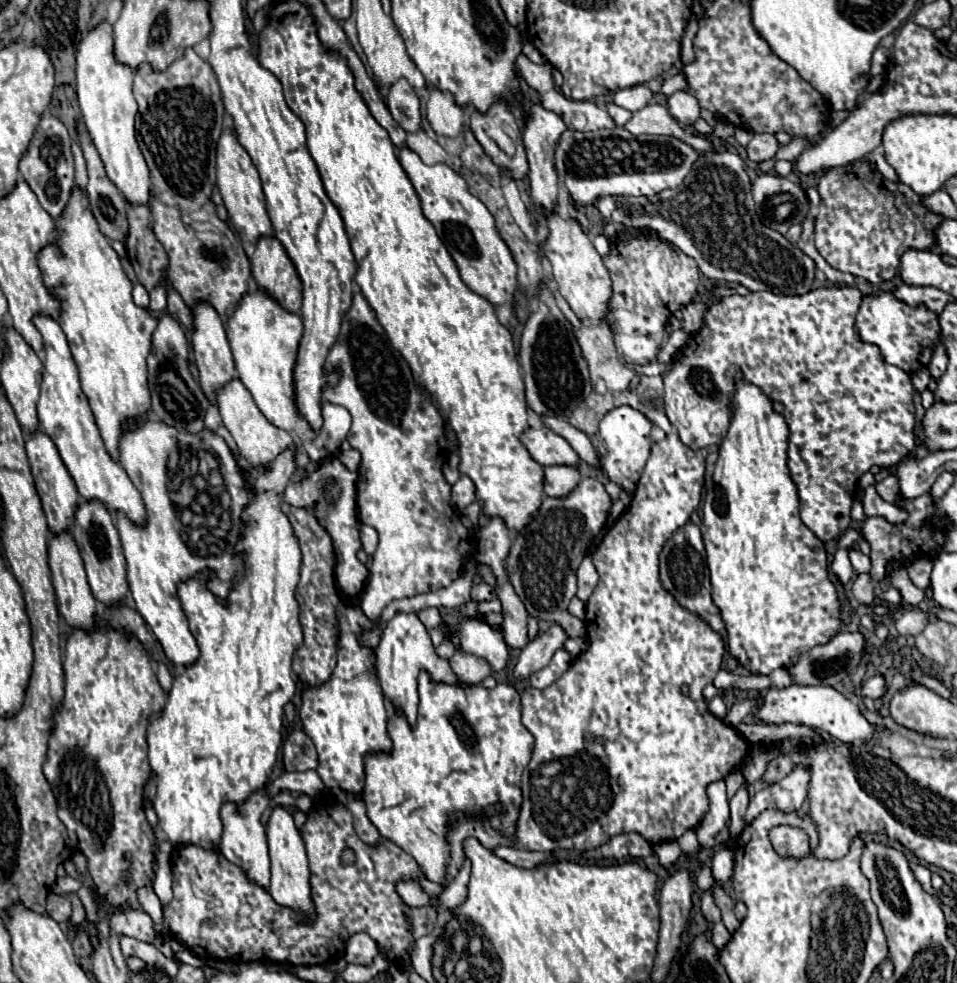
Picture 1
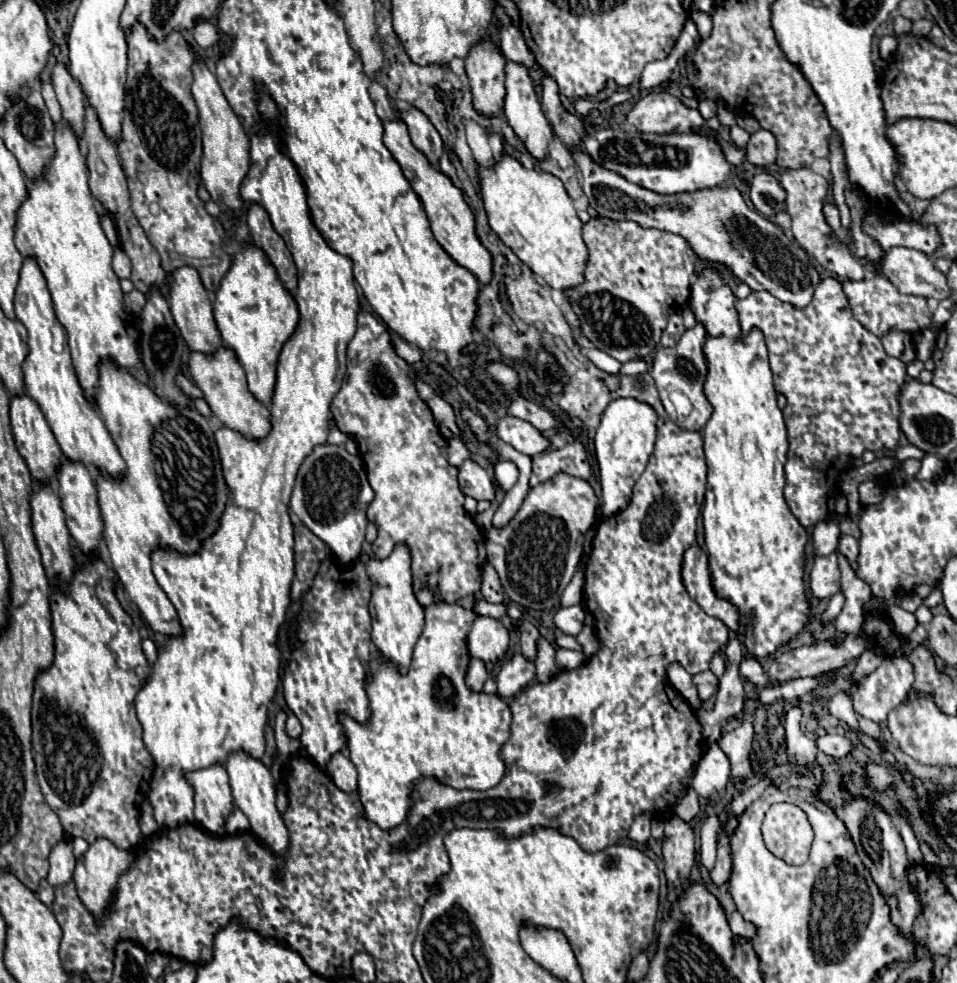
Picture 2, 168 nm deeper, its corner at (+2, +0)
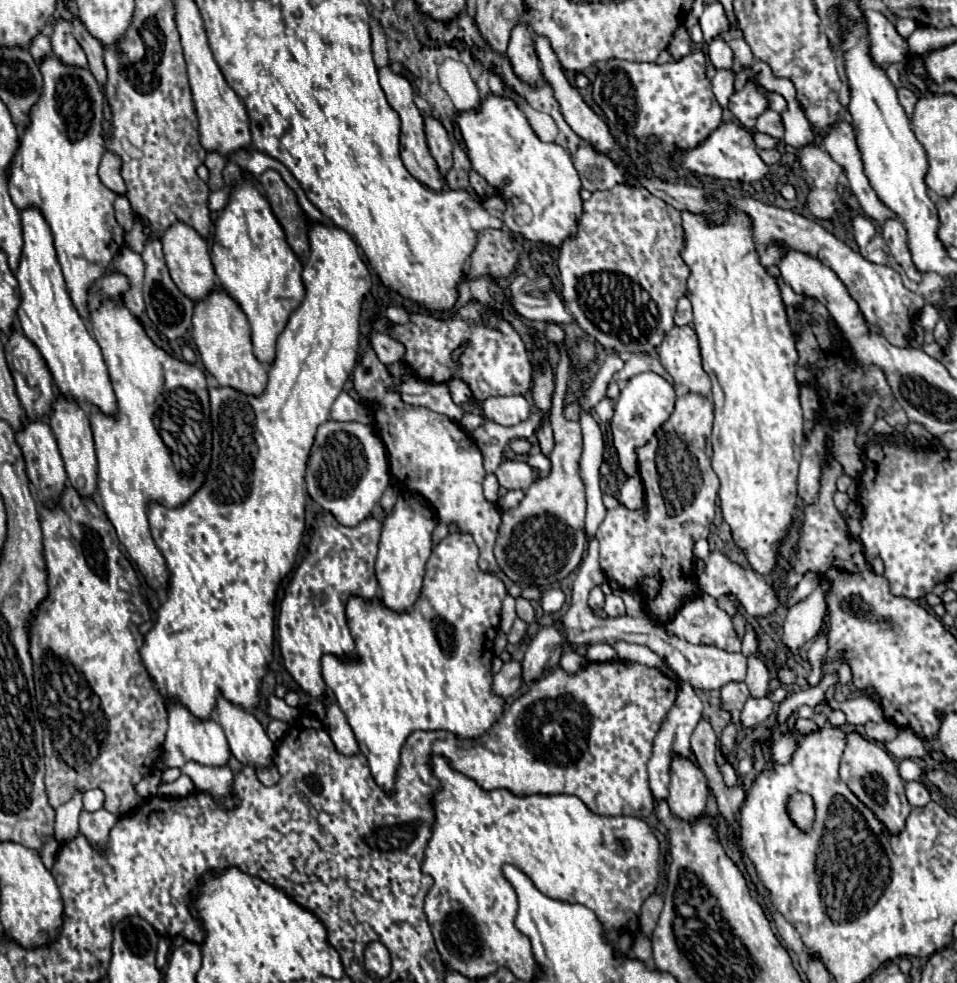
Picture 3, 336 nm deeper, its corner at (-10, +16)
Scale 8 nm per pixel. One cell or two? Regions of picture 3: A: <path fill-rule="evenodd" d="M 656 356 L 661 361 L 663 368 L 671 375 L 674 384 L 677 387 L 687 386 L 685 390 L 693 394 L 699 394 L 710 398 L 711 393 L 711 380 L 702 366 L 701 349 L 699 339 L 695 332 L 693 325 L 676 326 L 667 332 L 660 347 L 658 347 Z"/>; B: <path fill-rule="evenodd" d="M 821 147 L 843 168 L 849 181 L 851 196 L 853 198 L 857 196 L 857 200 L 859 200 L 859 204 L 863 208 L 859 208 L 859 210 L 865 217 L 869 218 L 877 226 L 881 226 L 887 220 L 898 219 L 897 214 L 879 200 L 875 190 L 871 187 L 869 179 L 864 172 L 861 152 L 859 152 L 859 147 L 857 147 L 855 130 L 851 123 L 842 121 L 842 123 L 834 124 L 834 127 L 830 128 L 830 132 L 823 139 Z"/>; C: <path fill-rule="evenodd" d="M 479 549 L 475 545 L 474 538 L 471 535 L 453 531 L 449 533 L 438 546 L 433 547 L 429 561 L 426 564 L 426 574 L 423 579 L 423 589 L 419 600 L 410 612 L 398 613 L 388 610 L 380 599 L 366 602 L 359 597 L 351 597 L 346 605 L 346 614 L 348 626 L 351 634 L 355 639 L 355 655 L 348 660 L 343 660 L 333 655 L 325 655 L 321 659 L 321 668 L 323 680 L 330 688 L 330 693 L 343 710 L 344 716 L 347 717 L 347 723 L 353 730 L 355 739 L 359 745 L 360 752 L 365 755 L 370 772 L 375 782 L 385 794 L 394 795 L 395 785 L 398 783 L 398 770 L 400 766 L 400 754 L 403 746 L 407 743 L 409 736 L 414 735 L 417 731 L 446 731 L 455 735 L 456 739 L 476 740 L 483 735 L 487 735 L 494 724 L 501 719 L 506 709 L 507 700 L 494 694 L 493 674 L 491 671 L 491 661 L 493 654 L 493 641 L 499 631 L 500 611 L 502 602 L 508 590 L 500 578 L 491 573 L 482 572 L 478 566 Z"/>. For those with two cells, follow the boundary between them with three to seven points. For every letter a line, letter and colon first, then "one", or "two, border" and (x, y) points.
A: one
B: one
C: one

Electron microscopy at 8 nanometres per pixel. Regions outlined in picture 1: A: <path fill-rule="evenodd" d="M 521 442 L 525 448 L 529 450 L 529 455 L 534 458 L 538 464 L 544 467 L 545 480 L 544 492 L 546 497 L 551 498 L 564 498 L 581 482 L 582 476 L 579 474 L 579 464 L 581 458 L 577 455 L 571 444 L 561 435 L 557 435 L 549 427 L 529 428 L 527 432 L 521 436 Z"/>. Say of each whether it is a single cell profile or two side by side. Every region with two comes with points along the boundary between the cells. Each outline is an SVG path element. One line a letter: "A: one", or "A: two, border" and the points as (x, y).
A: two, border (544, 467), (546, 465), (567, 464), (577, 469)

